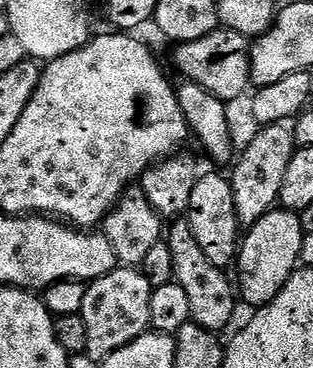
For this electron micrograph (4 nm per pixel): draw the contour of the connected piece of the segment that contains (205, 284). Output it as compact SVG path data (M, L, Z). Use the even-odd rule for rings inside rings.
M174 219L169 222L168 232L164 237L167 247L172 251L172 267L174 268L174 281L180 287L184 287L184 295L188 295L188 307L193 324L204 327L211 331L219 331L234 317L234 297L236 301L236 289L226 278L227 274L221 269L217 269L212 262L205 257L200 243L196 243L196 235L192 235L192 227L189 220Z

